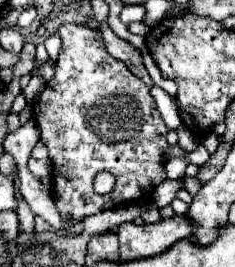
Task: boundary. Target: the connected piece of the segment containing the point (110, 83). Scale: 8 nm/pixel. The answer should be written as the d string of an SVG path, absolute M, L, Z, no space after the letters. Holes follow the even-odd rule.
M64 24L60 28L62 48L56 62L56 74L42 90L40 98L34 104L34 118L40 128L40 140L48 148L52 160L52 198L62 216L62 228L68 230L74 224L82 222L86 216L98 214L102 210L110 210L122 202L148 202L160 182L166 180L166 162L168 148L166 142L168 128L156 110L154 98L150 96L150 88L136 78L124 62L112 58L106 52L102 34L98 30L90 30L86 26ZM98 172L110 172L116 178L116 186L110 194L96 194L92 188L94 176Z

